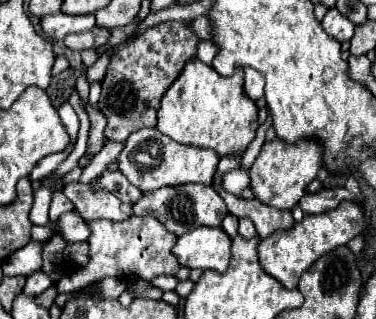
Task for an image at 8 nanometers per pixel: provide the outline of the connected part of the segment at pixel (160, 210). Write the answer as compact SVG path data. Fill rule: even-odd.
M187 183L187 185L171 185L171 187L161 187L153 193L145 193L135 205L133 205L135 215L151 215L175 235L189 233L201 225L207 227L219 227L223 217L227 215L227 207L223 199L215 193L213 187L209 185L199 185L199 183Z

